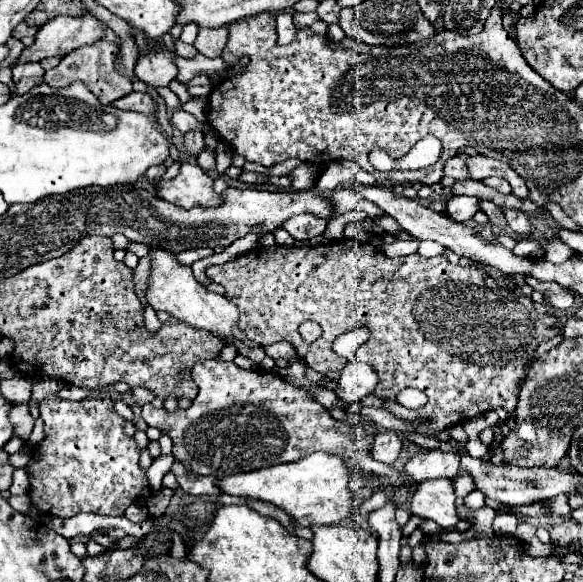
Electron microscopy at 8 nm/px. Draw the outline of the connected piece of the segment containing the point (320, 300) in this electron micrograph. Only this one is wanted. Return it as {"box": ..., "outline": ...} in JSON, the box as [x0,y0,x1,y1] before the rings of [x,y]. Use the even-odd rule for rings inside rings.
{"box":[206,237,560,437],"outline":[[[346,237],[316,247],[256,247],[224,265],[208,267],[206,275],[210,281],[222,285],[226,289],[226,299],[240,309],[238,327],[248,339],[262,347],[276,341],[288,341],[308,367],[334,381],[340,377],[346,363],[344,357],[334,353],[334,339],[340,333],[366,325],[372,335],[362,351],[364,355],[368,353],[368,365],[378,373],[374,395],[384,399],[382,407],[402,421],[412,423],[420,417],[430,417],[430,425],[420,425],[416,429],[416,433],[426,437],[438,435],[460,421],[464,423],[474,415],[498,407],[504,407],[510,413],[516,407],[516,385],[524,375],[526,361],[532,357],[538,343],[560,333],[560,323],[554,315],[536,313],[528,295],[498,287],[484,271],[474,267],[474,263],[462,267],[450,263],[444,255],[432,259],[406,255],[400,257],[398,265],[378,247]],[[304,321],[316,321],[322,327],[322,335],[314,343],[304,343],[298,333],[298,327]],[[406,387],[424,391],[428,403],[420,409],[402,407],[396,401],[396,395]]]}

